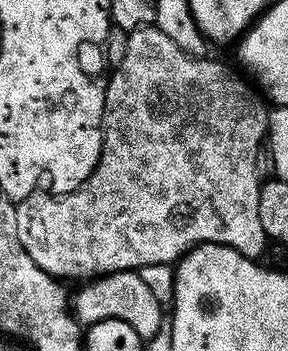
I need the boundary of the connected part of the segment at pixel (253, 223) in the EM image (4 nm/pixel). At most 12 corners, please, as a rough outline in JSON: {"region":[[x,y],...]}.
{"region":[[144,24],[98,166],[16,204],[64,282],[259,261],[265,97]]}

